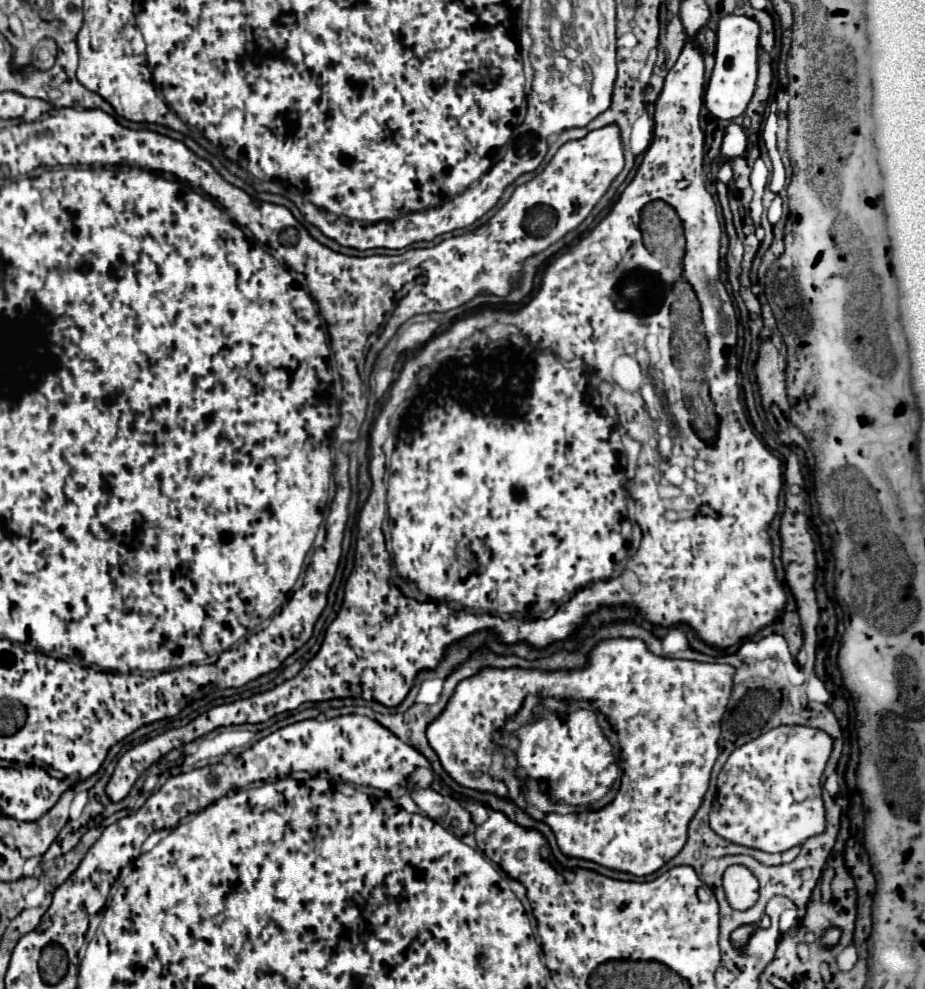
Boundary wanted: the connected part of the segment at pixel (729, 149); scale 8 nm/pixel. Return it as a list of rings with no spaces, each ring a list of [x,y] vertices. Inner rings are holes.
[[[737,123],[729,125],[729,127],[725,129],[725,137],[723,137],[721,146],[721,153],[723,153],[723,157],[733,159],[733,157],[741,155],[743,151],[746,151],[746,149],[747,137],[745,137],[745,133],[743,133],[741,125],[737,125]]]

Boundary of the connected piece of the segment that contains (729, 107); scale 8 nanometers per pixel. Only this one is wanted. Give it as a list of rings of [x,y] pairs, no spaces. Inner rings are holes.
[[[725,15],[718,23],[715,67],[705,91],[705,107],[717,119],[735,119],[747,109],[758,75],[760,27],[755,19],[745,15]]]

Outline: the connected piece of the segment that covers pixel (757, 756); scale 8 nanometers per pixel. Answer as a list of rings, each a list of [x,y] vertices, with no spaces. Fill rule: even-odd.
[[[781,725],[737,747],[717,779],[717,799],[711,807],[711,829],[726,841],[781,853],[827,829],[821,775],[833,749],[833,739],[819,729]]]

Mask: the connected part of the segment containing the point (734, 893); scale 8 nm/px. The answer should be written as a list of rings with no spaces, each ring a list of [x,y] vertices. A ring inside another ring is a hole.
[[[729,867],[723,873],[723,889],[731,907],[747,911],[759,899],[759,881],[743,867]]]

